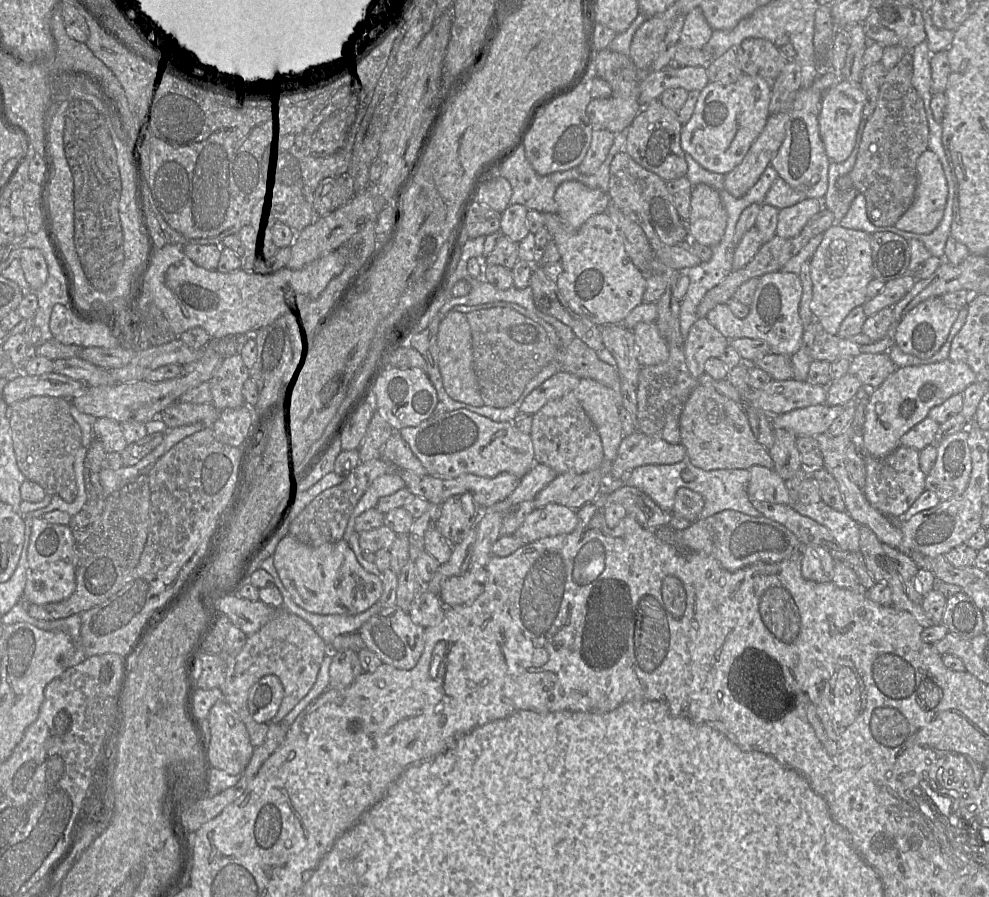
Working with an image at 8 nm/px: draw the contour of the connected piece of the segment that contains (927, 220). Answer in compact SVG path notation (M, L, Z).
M930 149L925 150L917 159L917 187L914 201L907 211L898 219L898 229L918 234L931 233L941 222L948 197L947 179L938 156Z

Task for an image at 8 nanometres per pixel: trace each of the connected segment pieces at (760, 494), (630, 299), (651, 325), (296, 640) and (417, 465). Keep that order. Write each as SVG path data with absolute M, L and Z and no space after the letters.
M753 466L749 471L750 480L747 488L749 498L774 504L791 505L785 480L774 469Z
M607 212L591 216L580 228L571 228L557 213L543 213L545 227L561 255L562 271L556 285L570 308L596 325L621 324L637 305L643 303L646 275L631 261L617 227Z
M640 322L632 332L635 336L637 357L641 367L658 365L668 359L668 345L660 335L655 322Z
M276 608L274 617L268 623L253 635L247 636L245 646L238 655L226 656L223 699L246 726L254 748L264 742L269 723L257 723L251 717L247 705L250 688L266 675L276 675L280 679L284 696L278 712L270 722L280 723L314 685L325 656L326 645L307 621L283 608Z
M393 429L393 433L383 446L383 457L379 459L384 459L398 468L409 470L417 475L427 474L426 468L402 439L398 430Z

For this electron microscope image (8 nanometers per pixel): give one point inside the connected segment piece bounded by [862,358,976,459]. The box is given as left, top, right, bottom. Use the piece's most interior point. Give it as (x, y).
(904, 399)

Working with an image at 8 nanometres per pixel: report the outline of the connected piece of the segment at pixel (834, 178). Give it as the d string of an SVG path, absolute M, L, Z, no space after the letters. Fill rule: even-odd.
M861 122L856 136L856 144L850 156L843 162L830 160L828 168L828 189L824 197L824 205L834 214L836 224L844 218L853 199L859 193L847 175L856 162L862 132L866 122Z

